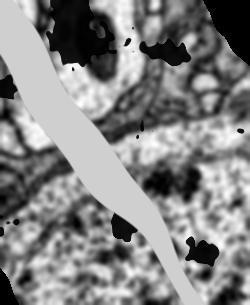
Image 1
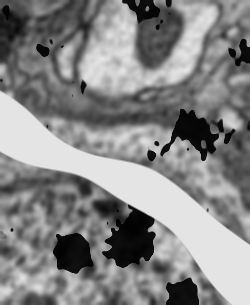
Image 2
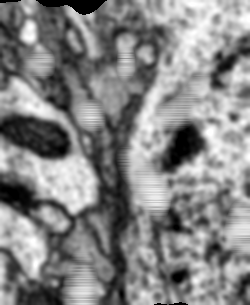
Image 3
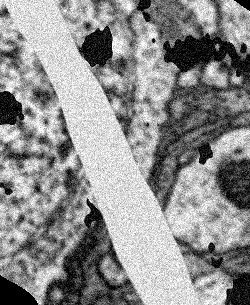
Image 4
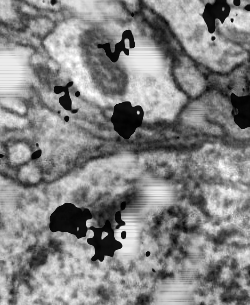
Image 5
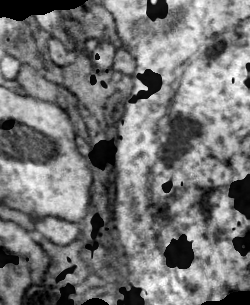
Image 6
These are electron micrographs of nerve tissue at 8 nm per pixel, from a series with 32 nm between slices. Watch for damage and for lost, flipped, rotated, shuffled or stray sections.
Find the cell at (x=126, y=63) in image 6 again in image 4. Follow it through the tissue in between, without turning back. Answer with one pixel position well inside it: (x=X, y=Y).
(x=188, y=78)

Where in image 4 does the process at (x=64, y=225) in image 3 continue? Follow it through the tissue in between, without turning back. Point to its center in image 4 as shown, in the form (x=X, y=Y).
(x=116, y=276)

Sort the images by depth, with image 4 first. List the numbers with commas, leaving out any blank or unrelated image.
4, 2, 1, 6, 5, 3

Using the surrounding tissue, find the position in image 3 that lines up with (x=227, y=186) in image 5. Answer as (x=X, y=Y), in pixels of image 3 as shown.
(x=161, y=253)

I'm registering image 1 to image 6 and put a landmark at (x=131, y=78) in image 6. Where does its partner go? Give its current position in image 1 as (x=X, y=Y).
(x=205, y=116)

